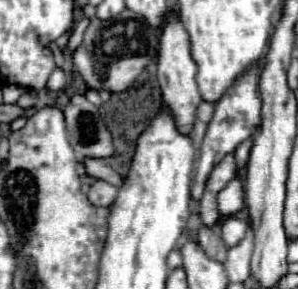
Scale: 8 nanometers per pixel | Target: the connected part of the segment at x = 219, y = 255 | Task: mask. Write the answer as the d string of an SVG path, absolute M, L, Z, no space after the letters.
M218 221L214 227L202 227L198 233L198 245L204 249L204 253L210 259L226 259L228 249L222 243L220 227L222 227L222 223Z

